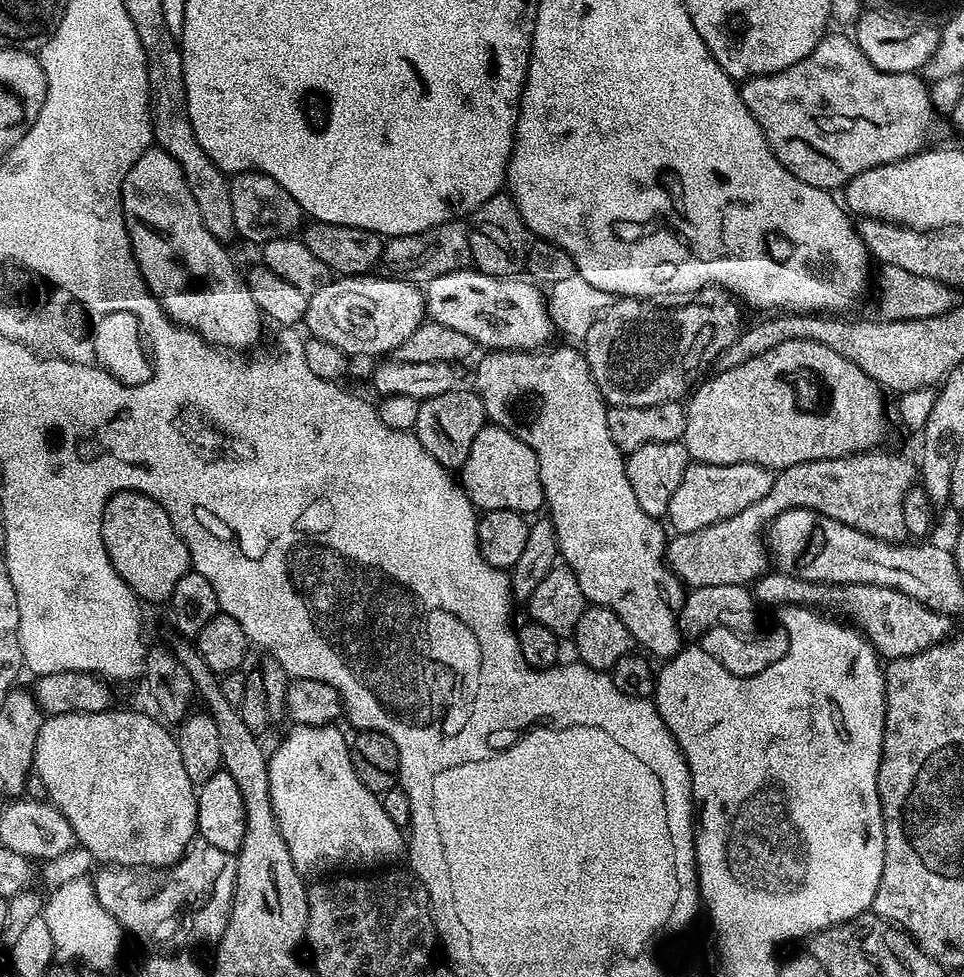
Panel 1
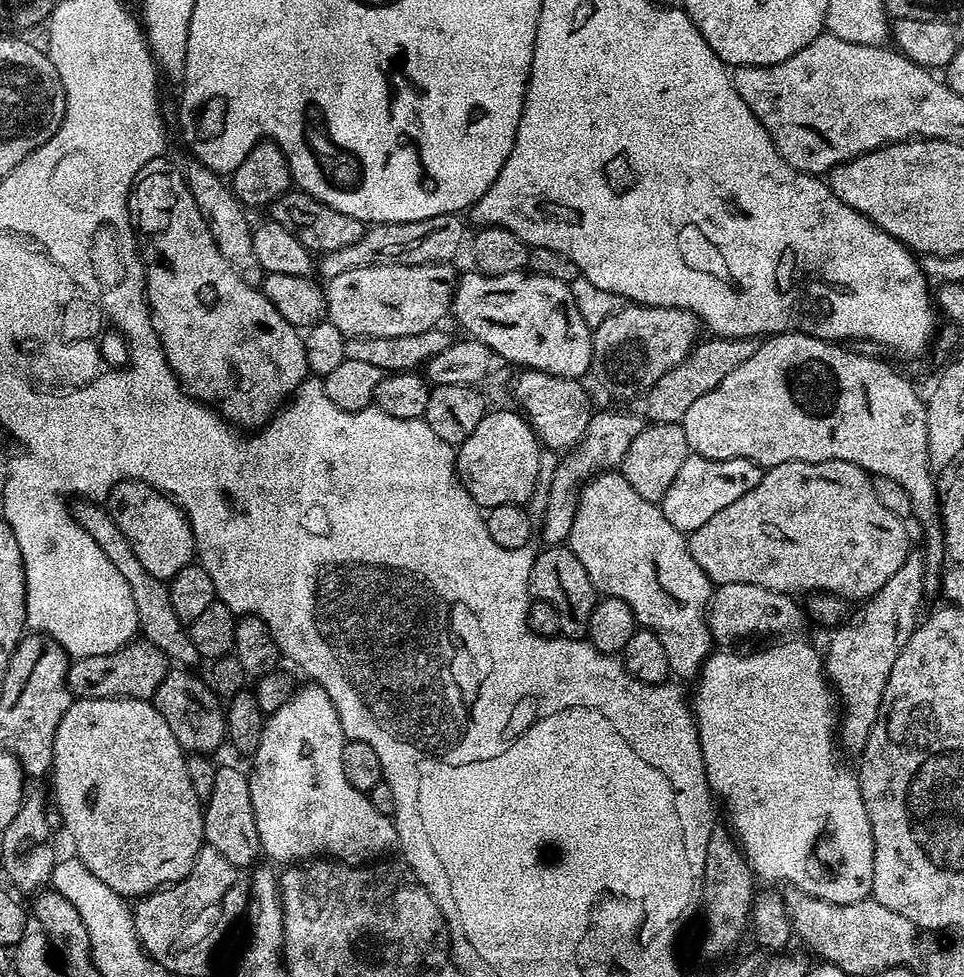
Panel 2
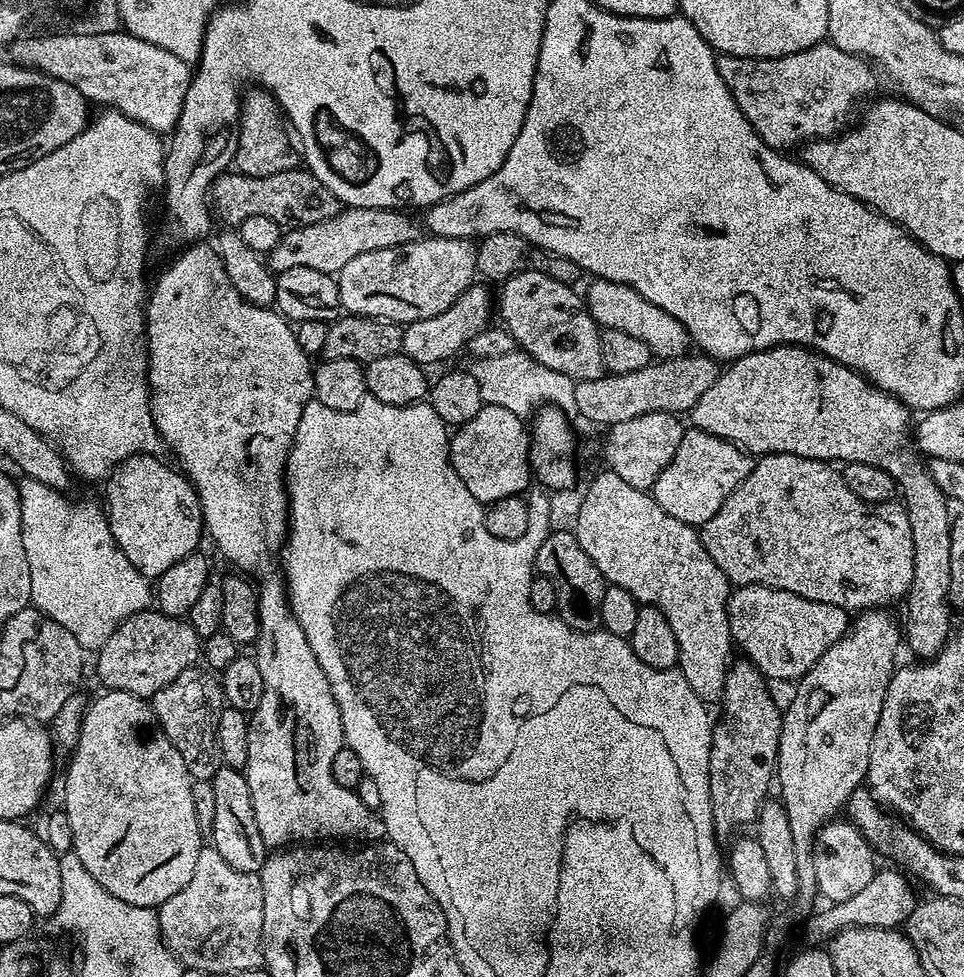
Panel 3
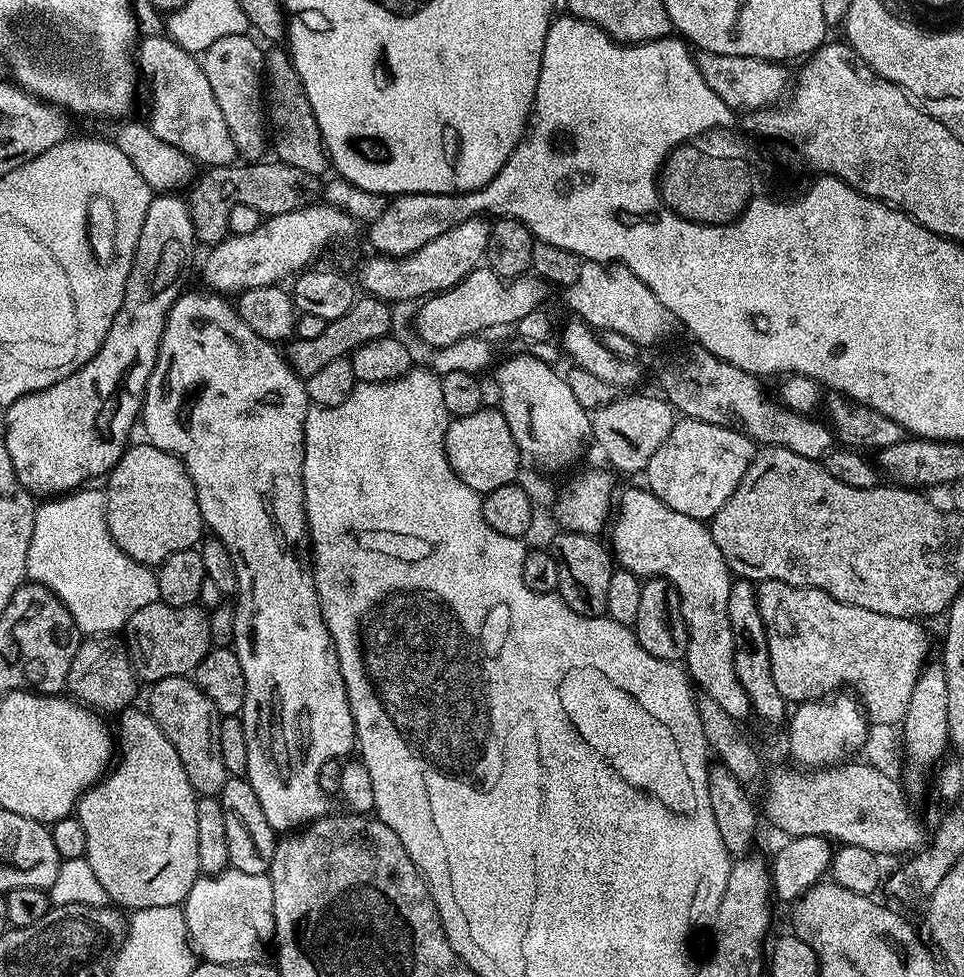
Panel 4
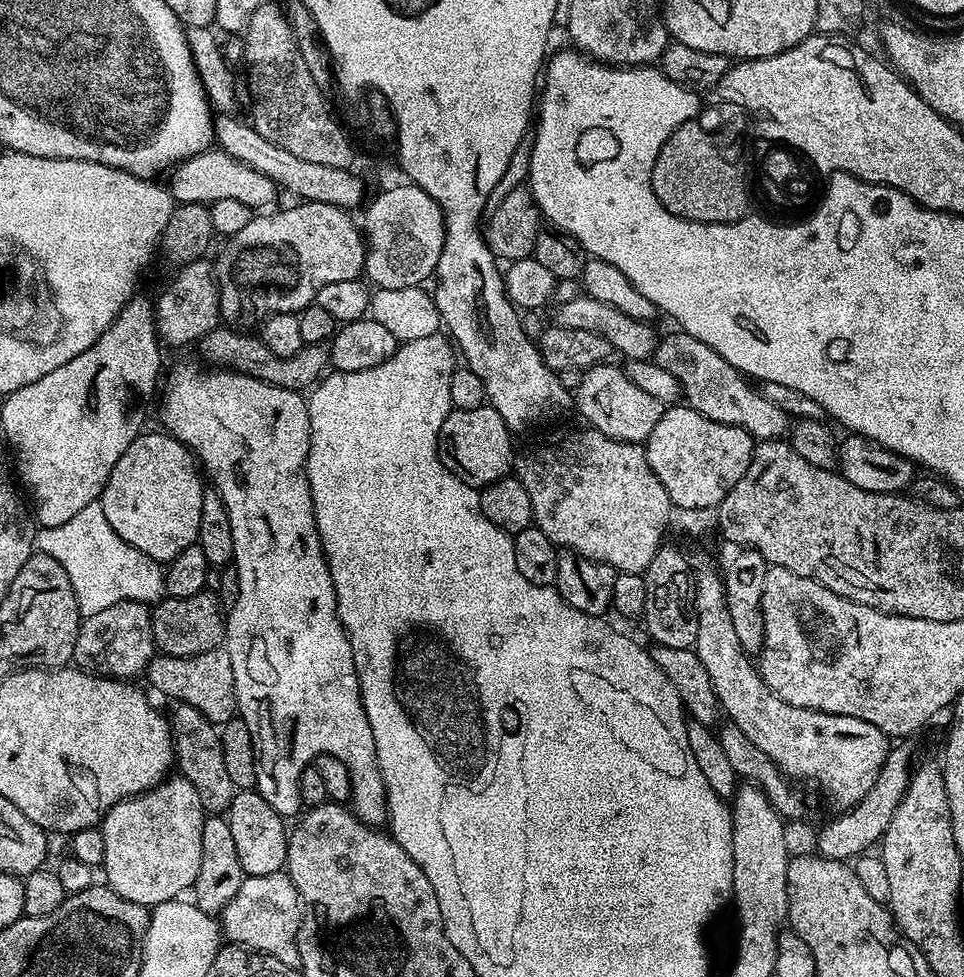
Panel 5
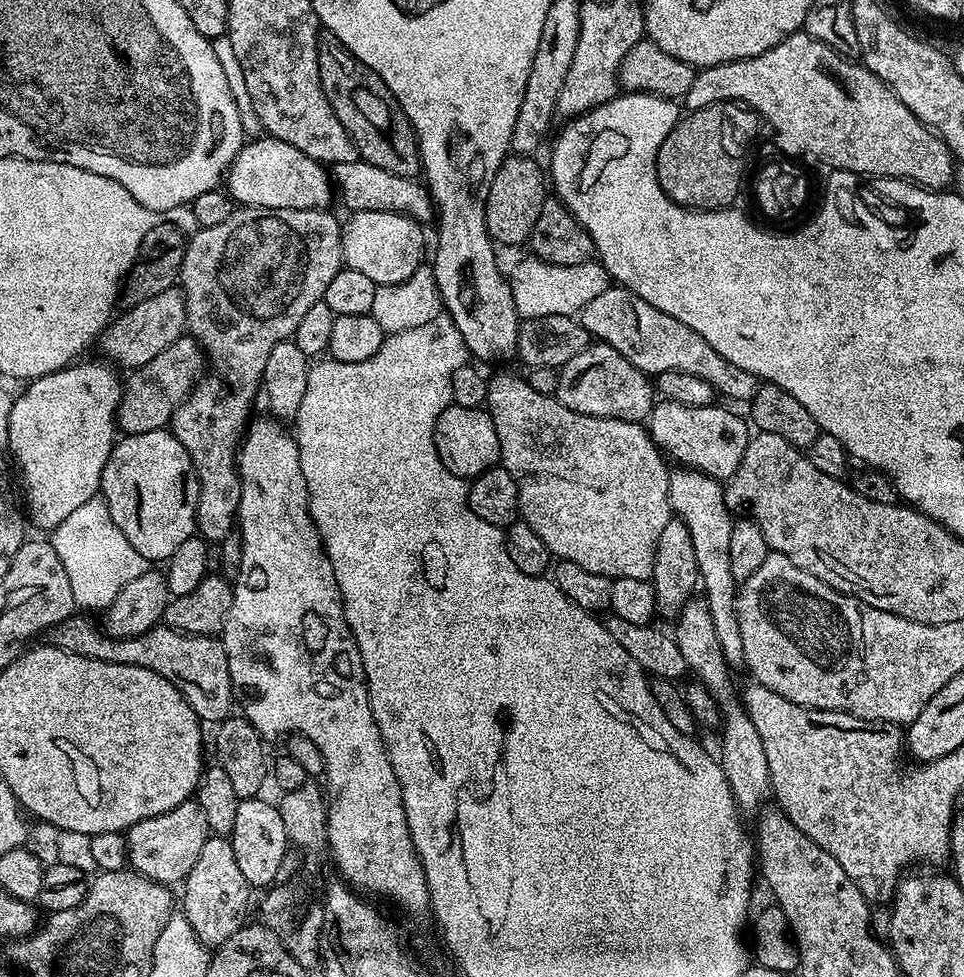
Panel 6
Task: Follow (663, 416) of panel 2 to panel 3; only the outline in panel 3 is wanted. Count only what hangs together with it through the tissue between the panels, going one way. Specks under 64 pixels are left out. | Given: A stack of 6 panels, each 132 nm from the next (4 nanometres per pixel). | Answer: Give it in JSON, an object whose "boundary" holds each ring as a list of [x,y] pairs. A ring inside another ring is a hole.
{"boundary":[[[687,354],[672,360],[658,360],[647,364],[633,373],[614,375],[612,373],[596,379],[577,381],[574,395],[579,417],[594,424],[609,428],[618,422],[641,417],[642,414],[675,412],[691,413],[692,407],[714,386],[722,368],[711,356]]]}

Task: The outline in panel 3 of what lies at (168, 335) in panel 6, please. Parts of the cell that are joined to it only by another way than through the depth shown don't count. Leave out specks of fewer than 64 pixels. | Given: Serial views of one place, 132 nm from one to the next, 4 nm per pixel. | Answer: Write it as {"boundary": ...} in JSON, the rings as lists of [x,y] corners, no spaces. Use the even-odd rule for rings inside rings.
{"boundary":[[[345,207],[329,220],[287,229],[281,235],[280,244],[267,253],[266,263],[277,274],[294,270],[294,266],[310,266],[310,270],[338,274],[342,266],[358,258],[358,254],[370,254],[370,250],[390,250],[390,246],[402,246],[421,239],[421,225],[412,224],[408,216],[411,215],[407,211],[394,208]]]}

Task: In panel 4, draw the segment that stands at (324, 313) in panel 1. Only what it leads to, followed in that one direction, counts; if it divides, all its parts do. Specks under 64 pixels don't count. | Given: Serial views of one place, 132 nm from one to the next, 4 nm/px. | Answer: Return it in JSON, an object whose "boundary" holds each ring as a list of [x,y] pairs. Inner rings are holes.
{"boundary":[[[475,216],[462,222],[462,226],[454,226],[454,230],[446,230],[446,234],[438,234],[438,238],[426,242],[426,246],[408,256],[373,255],[373,260],[366,261],[360,268],[359,287],[367,295],[389,302],[419,301],[435,293],[447,292],[485,259],[491,233],[492,224],[485,217]]]}

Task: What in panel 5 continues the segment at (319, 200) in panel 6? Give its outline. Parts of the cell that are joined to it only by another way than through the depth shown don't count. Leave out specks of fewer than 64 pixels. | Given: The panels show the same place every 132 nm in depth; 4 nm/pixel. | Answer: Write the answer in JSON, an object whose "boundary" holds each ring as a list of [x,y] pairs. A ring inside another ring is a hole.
{"boundary":[[[209,150],[198,156],[191,156],[171,169],[172,184],[170,191],[177,204],[203,204],[211,206],[222,198],[235,198],[237,202],[246,202],[253,210],[264,210],[267,204],[276,200],[278,185],[266,174],[238,162],[219,150]]]}

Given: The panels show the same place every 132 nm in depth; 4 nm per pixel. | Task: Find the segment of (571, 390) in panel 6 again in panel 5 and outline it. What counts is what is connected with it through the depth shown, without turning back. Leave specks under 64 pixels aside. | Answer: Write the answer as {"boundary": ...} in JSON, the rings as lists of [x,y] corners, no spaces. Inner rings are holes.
{"boundary":[[[605,362],[595,364],[583,373],[581,384],[574,391],[574,408],[584,415],[588,423],[585,425],[595,431],[627,444],[643,445],[650,430],[654,430],[658,423],[658,418],[662,418],[665,405],[660,404],[658,398],[646,394],[639,386],[634,386],[621,367],[615,368],[612,362]]]}

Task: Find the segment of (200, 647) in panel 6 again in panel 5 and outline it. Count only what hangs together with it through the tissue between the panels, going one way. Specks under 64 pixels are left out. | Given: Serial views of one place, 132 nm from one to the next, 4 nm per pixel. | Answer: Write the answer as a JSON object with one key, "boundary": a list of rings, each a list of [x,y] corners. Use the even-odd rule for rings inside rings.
{"boundary":[[[223,646],[193,656],[157,654],[148,664],[146,680],[162,695],[169,696],[169,701],[194,706],[194,710],[201,712],[210,723],[217,726],[223,726],[237,715],[234,666],[230,666],[230,654]]]}

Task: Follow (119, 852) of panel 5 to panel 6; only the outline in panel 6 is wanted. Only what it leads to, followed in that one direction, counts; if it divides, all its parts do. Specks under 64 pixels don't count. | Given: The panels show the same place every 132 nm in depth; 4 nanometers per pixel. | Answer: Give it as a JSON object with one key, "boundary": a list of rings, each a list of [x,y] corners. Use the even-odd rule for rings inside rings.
{"boundary":[[[195,799],[182,802],[182,806],[174,806],[166,814],[158,814],[154,818],[146,818],[129,828],[128,862],[133,872],[141,872],[159,884],[179,885],[194,870],[194,862],[198,862],[198,854],[210,835],[206,814],[202,814],[202,806]]]}

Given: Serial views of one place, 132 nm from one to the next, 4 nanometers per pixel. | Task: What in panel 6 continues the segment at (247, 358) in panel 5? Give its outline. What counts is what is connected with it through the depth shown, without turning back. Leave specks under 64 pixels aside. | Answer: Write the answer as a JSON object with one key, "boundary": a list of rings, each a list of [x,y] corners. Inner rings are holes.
{"boundary":[[[191,334],[179,336],[158,358],[150,358],[146,366],[135,369],[127,377],[124,394],[120,398],[118,428],[121,433],[137,436],[150,430],[167,429],[174,410],[192,392],[192,387],[205,375],[206,357],[200,341]]]}

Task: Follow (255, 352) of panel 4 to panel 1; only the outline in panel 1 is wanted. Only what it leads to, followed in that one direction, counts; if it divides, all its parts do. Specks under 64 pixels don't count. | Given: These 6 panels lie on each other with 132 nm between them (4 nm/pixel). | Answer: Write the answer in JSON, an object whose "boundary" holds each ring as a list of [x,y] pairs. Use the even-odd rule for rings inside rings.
{"boundary":[[[152,146],[138,158],[130,174],[126,174],[120,201],[124,207],[124,225],[132,243],[132,257],[140,267],[144,287],[152,293],[162,310],[177,324],[196,329],[203,340],[215,344],[217,348],[248,350],[256,346],[251,344],[259,342],[260,331],[265,324],[258,302],[254,302],[254,294],[250,294],[247,279],[241,273],[240,276],[236,273],[224,249],[227,247],[214,234],[210,234],[210,230],[206,230],[202,214],[198,214],[198,202],[194,202],[194,194],[190,194],[190,186],[184,171],[180,169],[180,163],[163,148]],[[297,724],[295,726],[289,727],[289,732],[285,734],[284,741],[281,742],[280,745],[277,746],[276,749],[271,749],[270,755],[268,756],[268,774],[270,776],[270,802],[274,806],[274,814],[276,815],[276,821],[278,822],[278,830],[282,834],[282,838],[286,842],[286,846],[290,850],[290,858],[294,862],[294,866],[299,870],[300,875],[305,878],[316,878],[319,877],[321,874],[328,874],[331,868],[336,868],[339,864],[353,864],[353,869],[356,870],[376,870],[379,864],[388,864],[391,860],[396,860],[399,858],[401,859],[402,853],[405,851],[406,848],[406,836],[405,833],[398,827],[394,826],[394,822],[390,822],[390,817],[386,814],[386,810],[382,810],[382,802],[380,801],[380,796],[377,793],[371,792],[366,786],[362,786],[362,778],[358,778],[358,774],[354,774],[354,762],[350,758],[350,740],[349,737],[346,735],[343,736],[342,733],[339,732],[339,727],[333,726],[331,724],[323,724],[322,726],[306,726],[305,724]]]}

